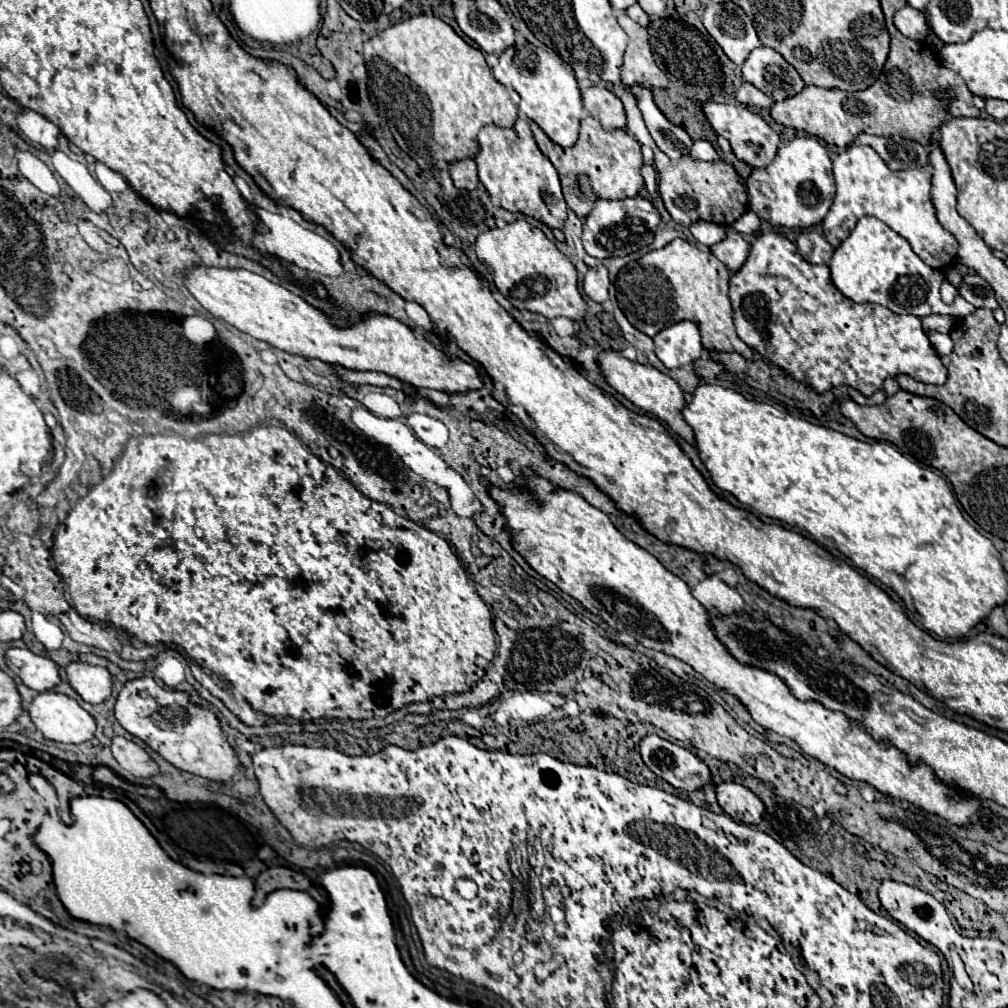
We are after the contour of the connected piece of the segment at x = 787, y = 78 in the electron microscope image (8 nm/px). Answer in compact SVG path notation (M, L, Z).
M757 47L755 51L751 51L741 71L745 81L749 81L775 101L789 99L801 93L805 87L795 67L789 65L783 55L771 47Z

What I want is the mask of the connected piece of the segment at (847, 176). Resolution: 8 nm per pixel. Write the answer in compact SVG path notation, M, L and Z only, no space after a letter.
M851 145L847 151L833 157L833 175L835 175L835 201L823 221L825 239L837 247L843 243L857 221L865 215L873 215L899 233L911 249L933 269L945 271L957 263L955 237L943 229L935 217L935 207L929 199L931 187L931 167L917 167L905 171L891 171L875 149L867 145Z

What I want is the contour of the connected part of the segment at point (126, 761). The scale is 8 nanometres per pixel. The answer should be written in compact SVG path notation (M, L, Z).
M113 737L109 749L117 763L135 777L153 777L157 773L157 763L133 741L125 737Z

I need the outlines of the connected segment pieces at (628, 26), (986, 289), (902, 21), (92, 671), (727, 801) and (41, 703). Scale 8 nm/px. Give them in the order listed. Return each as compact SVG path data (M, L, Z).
M625 13L619 15L619 25L629 35L629 45L625 51L625 61L623 61L623 71L621 71L623 83L629 86L645 83L649 89L667 87L669 85L667 74L662 68L657 67L653 59L647 29L637 25Z
M965 275L963 283L959 285L959 295L975 307L987 307L987 309L999 307L991 285L979 275Z
M905 5L901 11L895 13L895 27L913 41L925 41L927 37L927 19L921 11Z
M69 663L67 669L69 685L87 703L103 703L111 695L111 675L105 667L95 667L87 663Z
M723 781L715 785L715 795L717 795L717 803L721 805L721 809L737 823L749 825L749 823L761 821L765 807L761 799L749 789L745 789L743 785L737 785L733 781Z
M43 691L33 699L29 717L49 741L85 743L95 733L93 717L75 699L55 691Z

